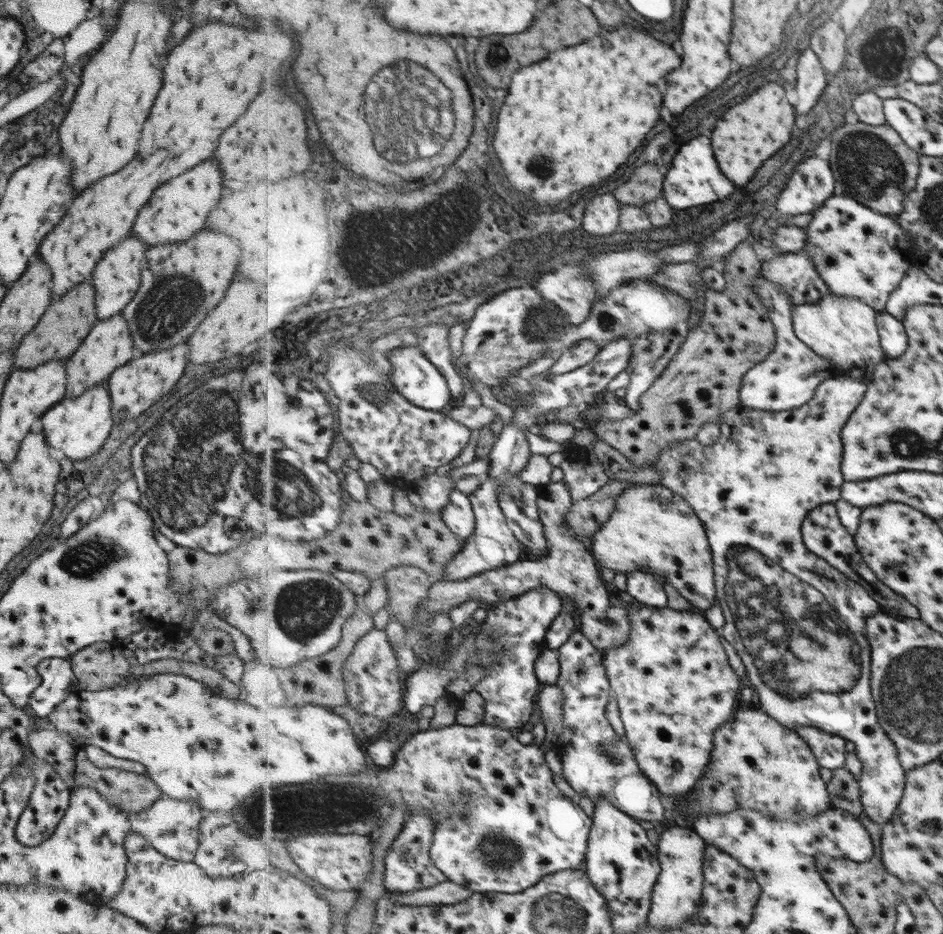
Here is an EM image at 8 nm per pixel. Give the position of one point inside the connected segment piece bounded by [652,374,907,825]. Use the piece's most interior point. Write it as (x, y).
(768, 470)

